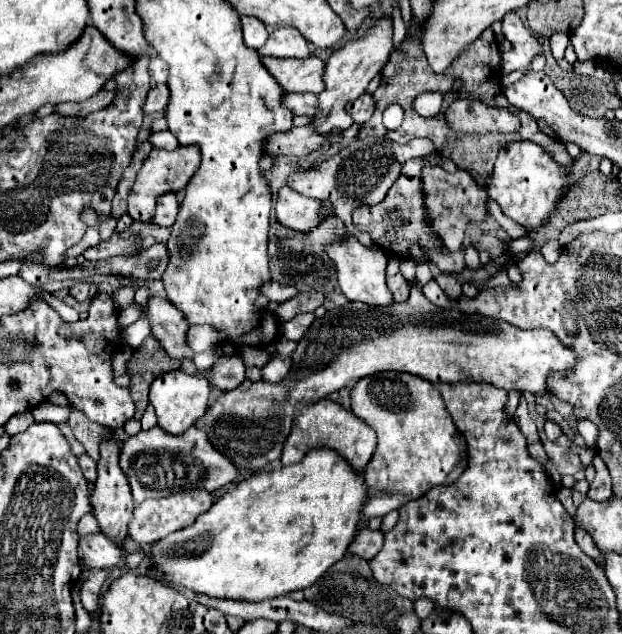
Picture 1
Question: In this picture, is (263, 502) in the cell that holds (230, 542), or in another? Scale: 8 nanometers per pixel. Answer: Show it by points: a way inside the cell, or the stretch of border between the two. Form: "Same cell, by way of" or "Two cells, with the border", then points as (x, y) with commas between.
Same cell, by way of (243, 505)

